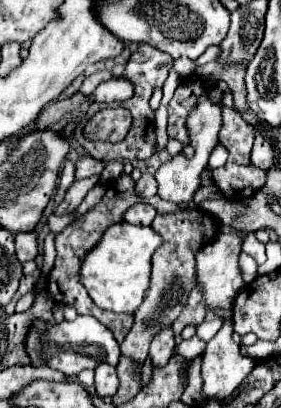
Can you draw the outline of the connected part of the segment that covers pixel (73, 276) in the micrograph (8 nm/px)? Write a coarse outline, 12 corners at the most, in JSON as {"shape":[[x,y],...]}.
{"shape":[[118,177],[102,203],[56,235],[48,293],[92,315],[124,341],[134,317],[98,309],[80,285],[80,261],[104,229],[142,199]]}

